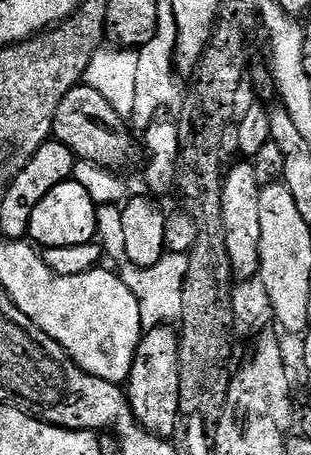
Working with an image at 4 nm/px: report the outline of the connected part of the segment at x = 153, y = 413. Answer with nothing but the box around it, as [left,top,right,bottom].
[127,325,179,439]

